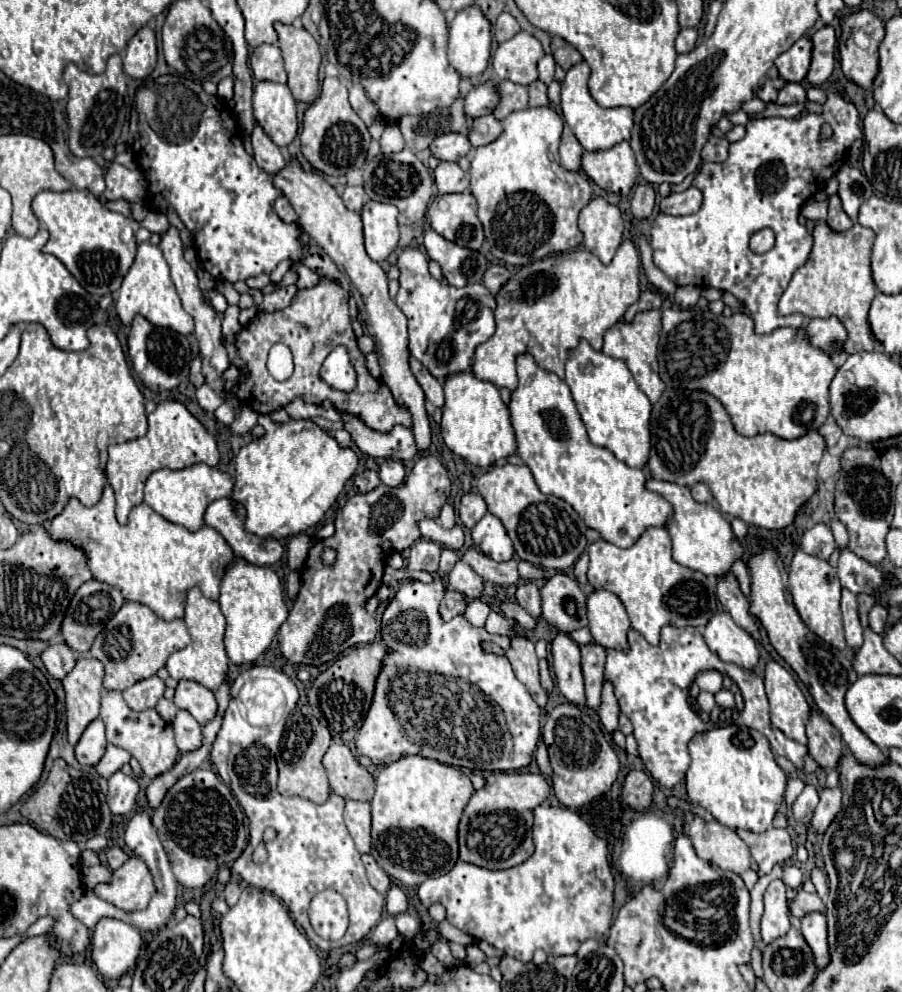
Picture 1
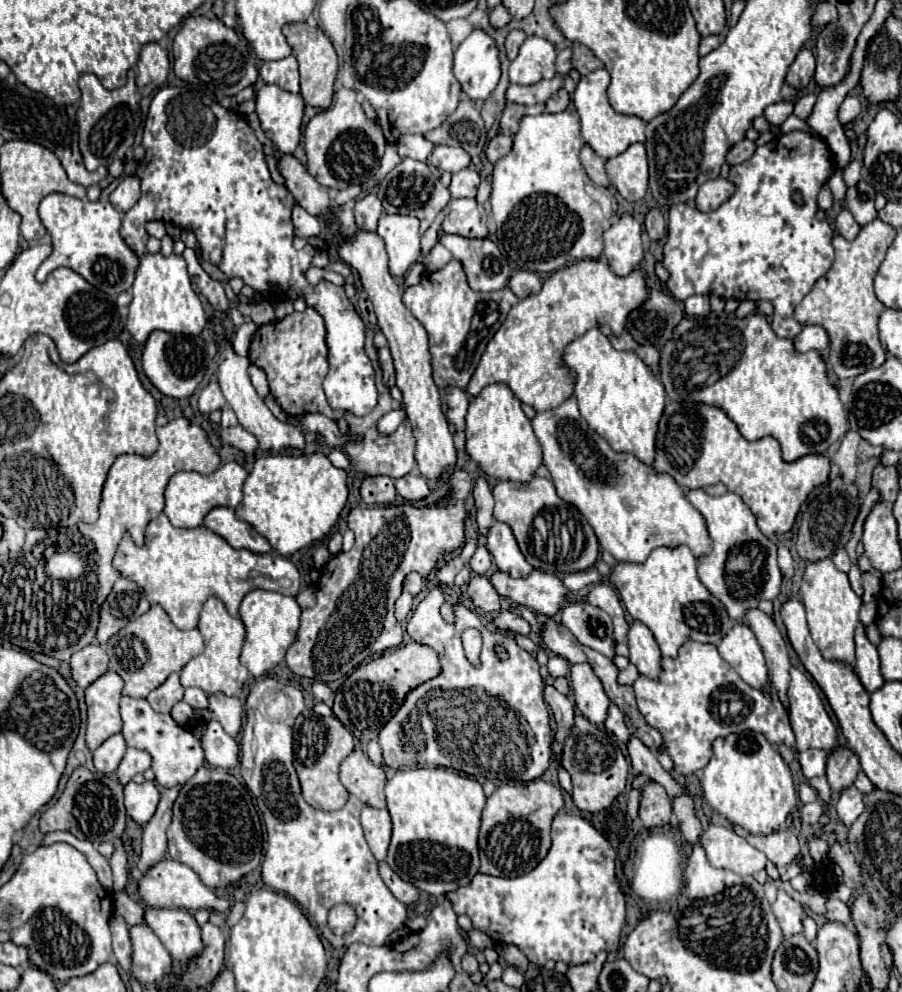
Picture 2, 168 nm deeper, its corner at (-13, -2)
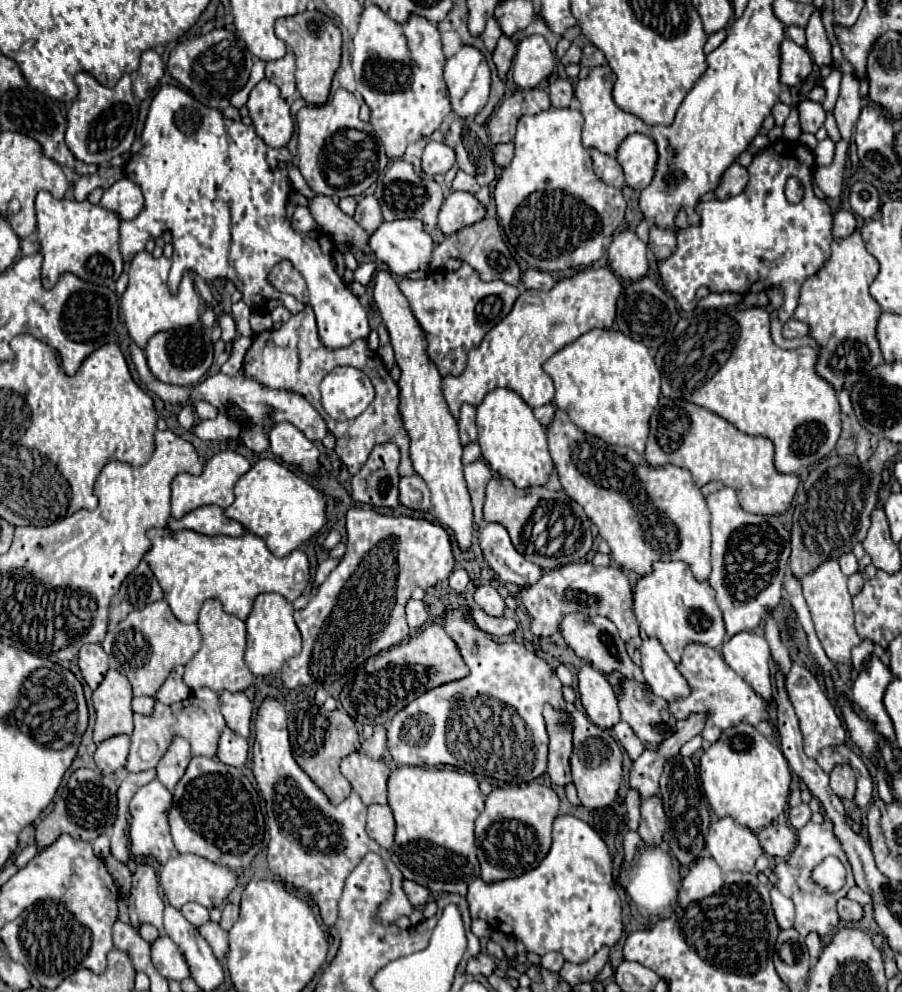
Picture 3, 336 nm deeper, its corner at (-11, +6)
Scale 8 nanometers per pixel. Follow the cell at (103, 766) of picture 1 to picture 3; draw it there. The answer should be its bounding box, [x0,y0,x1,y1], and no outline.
[125,687,225,773]

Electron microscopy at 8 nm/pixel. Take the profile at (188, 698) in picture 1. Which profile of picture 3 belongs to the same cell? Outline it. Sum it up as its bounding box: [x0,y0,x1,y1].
[219,691,253,739]

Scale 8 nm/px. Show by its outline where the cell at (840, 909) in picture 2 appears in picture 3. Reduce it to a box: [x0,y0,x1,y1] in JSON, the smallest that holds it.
[837,897,863,923]

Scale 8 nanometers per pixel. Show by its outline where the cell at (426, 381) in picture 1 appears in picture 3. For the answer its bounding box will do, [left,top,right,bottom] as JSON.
[459,405,477,445]

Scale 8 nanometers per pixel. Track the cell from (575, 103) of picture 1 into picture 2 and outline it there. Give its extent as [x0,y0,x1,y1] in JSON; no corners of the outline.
[573,69,645,159]

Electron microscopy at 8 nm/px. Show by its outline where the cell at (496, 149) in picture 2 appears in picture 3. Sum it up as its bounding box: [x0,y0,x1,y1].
[493,143,513,169]

